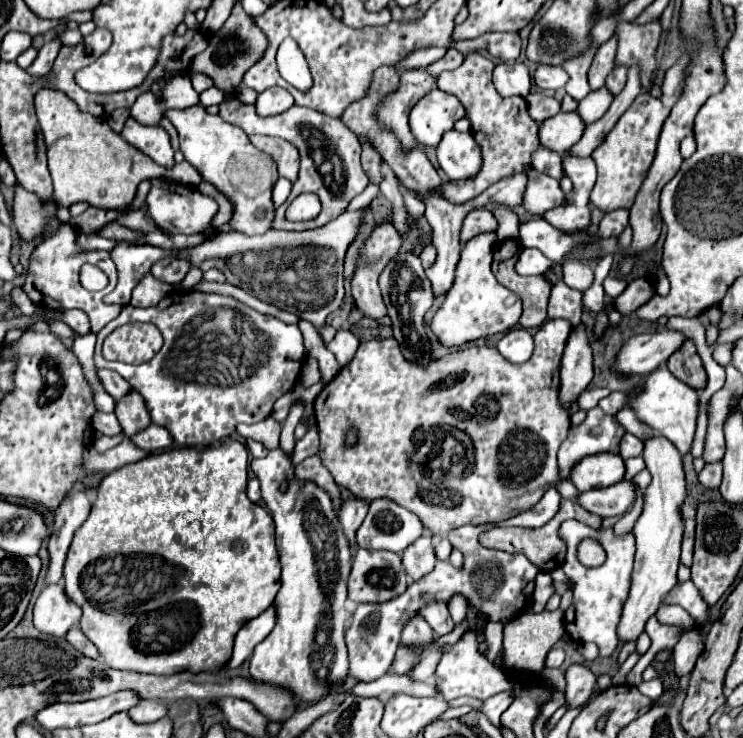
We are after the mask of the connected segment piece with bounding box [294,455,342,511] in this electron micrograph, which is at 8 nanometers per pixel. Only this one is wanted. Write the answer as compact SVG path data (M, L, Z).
M312 455L308 459L304 459L296 469L294 469L294 477L298 481L312 481L316 487L324 489L330 499L332 499L332 507L334 511L338 511L342 507L342 497L340 497L340 489L334 485L334 481L330 479L328 469L322 465L322 459L318 455Z

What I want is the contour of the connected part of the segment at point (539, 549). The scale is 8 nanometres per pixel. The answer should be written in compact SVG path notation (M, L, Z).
M562 501L560 503L560 509L558 513L552 517L552 521L548 521L544 527L536 529L536 531L524 531L520 527L494 527L494 529L488 529L480 535L480 543L484 547L494 547L494 549L504 549L504 551L509 553L524 553L540 571L552 571L556 567L560 567L564 563L564 555L566 555L566 547L564 547L564 541L556 535L560 523L564 519L578 519L582 523L592 523L592 527L600 527L602 519L592 515L592 513L586 513L578 503L572 503L572 501Z

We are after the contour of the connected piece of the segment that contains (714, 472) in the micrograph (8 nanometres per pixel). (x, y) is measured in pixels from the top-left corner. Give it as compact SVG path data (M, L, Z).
M722 461L716 463L706 463L704 469L698 473L698 479L704 487L710 489L718 489L720 487L720 479L722 479Z

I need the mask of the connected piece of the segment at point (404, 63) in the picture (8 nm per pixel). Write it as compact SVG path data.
M430 47L430 49L414 49L410 51L410 59L402 59L396 63L398 71L406 71L406 69L416 69L416 67L426 67L426 63L432 63L436 59L440 59L446 53L446 49L442 47Z

